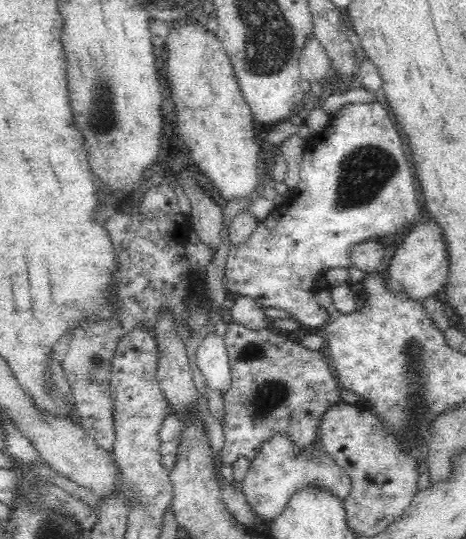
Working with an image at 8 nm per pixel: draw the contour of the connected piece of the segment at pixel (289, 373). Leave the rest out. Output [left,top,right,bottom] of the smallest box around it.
[218,321,341,465]

